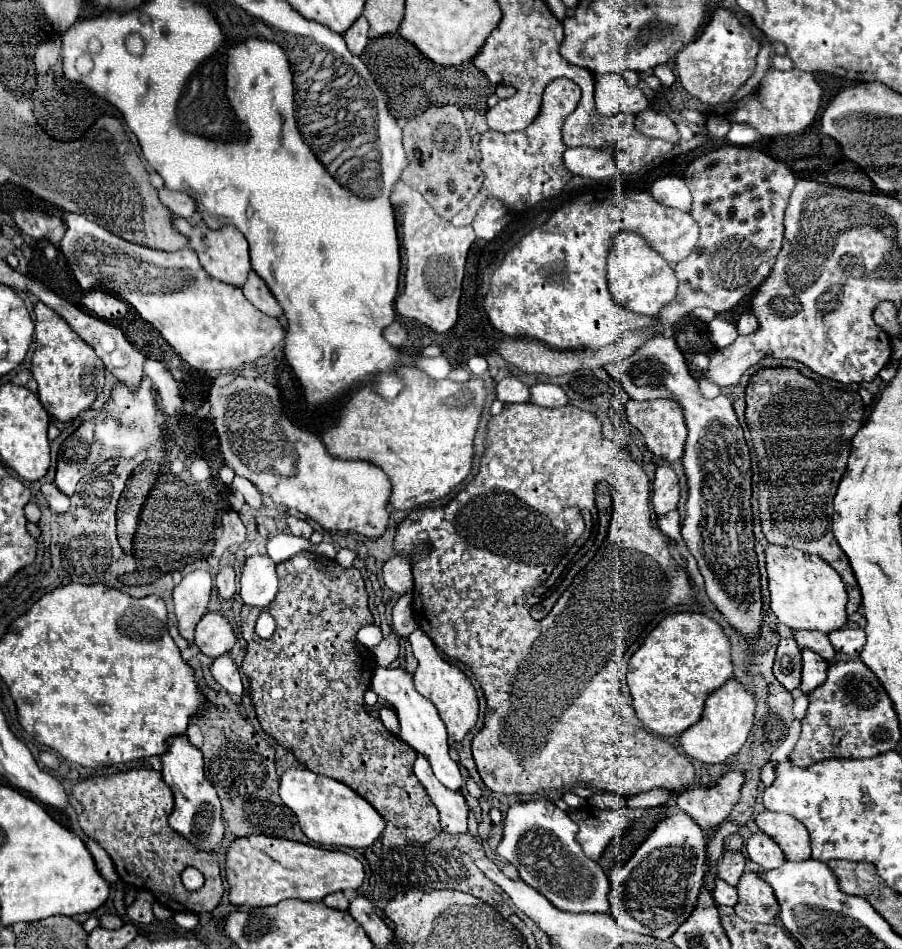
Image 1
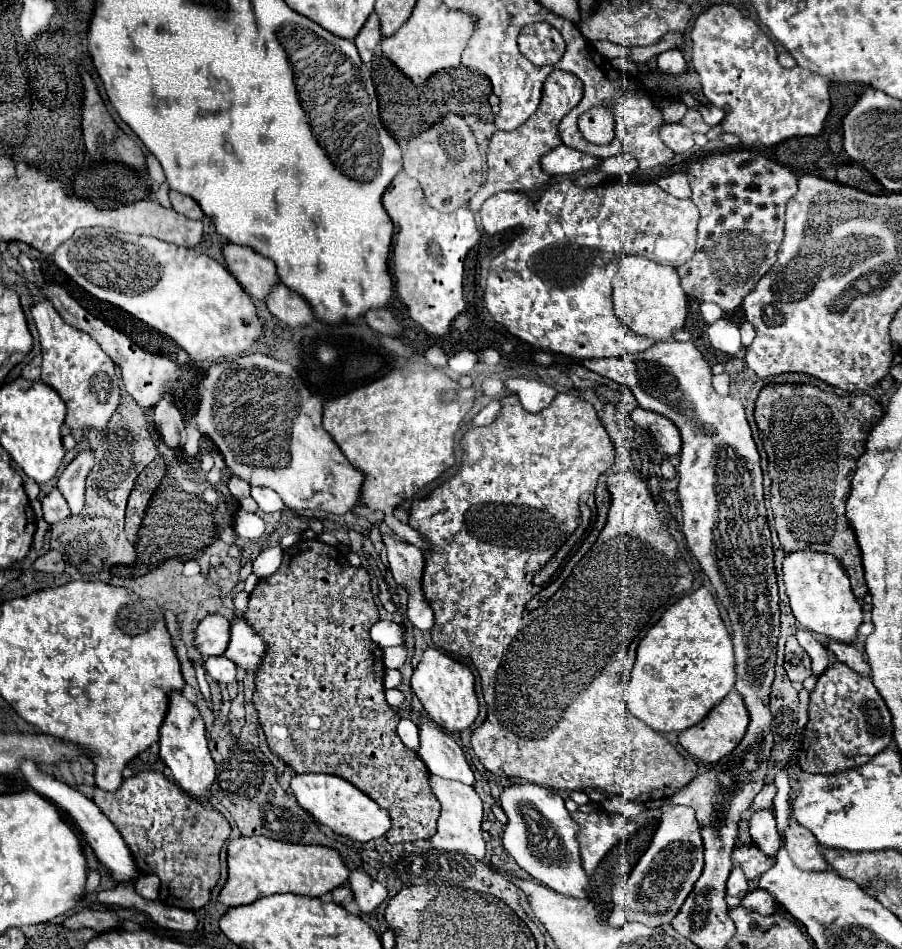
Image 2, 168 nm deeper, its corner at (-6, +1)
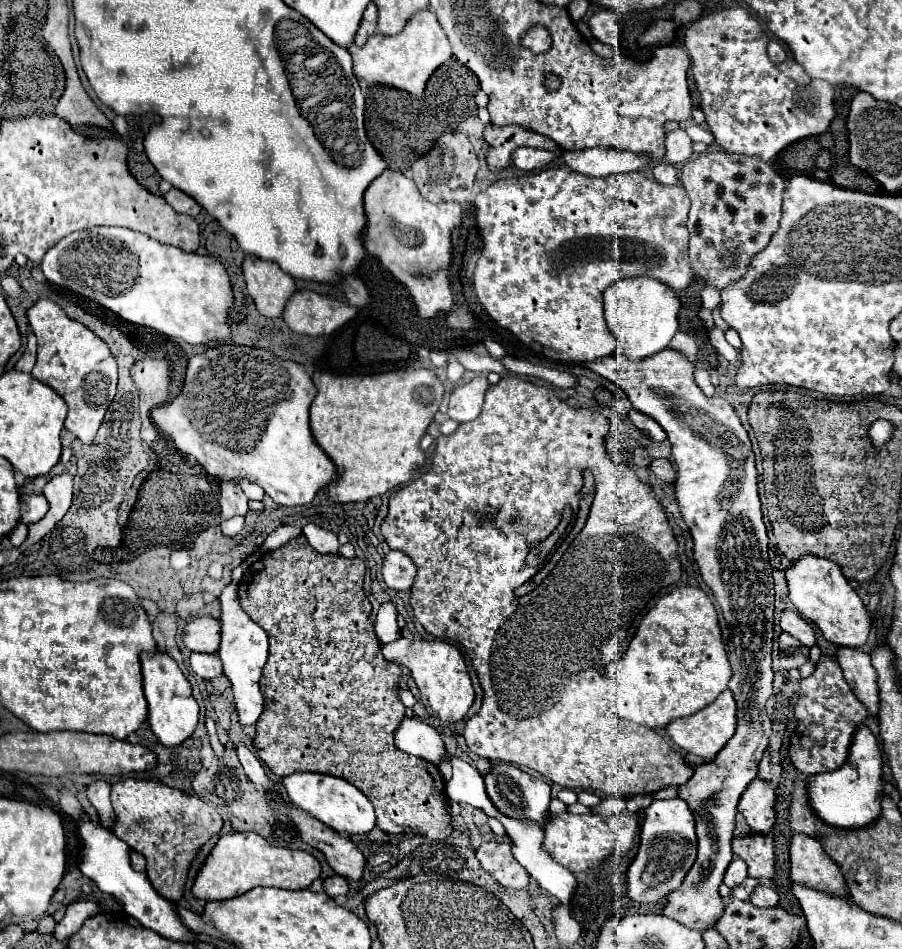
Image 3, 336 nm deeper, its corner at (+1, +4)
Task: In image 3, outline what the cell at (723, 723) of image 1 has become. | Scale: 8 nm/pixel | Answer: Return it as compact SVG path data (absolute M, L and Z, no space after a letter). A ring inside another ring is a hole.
M726 689L722 691L714 703L710 703L708 707L700 709L698 713L690 715L690 717L684 717L684 719L676 719L672 721L666 731L670 735L670 739L684 751L688 753L694 753L706 761L714 759L716 753L728 743L728 739L734 735L734 729L736 729L736 701L732 697L732 691Z

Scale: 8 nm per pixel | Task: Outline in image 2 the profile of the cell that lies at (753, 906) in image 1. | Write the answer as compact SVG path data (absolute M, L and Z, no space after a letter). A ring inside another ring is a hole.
M755 888L755 890L747 892L743 896L741 906L751 910L751 912L757 912L761 916L771 916L775 912L775 900L773 900L773 896L767 890L763 890L763 888Z

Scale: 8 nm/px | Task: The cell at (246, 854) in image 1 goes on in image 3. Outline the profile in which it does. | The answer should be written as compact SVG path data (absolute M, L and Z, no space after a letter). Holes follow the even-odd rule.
M228 833L218 839L192 885L192 895L200 901L222 901L238 897L254 887L306 889L320 877L320 863L306 851L274 847L258 833Z

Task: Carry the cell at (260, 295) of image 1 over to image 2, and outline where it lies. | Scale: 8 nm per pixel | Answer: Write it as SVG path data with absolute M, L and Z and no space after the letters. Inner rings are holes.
M277 282L271 288L271 294L267 294L265 304L275 318L279 318L281 322L285 322L289 326L301 326L301 324L313 322L309 304L281 282Z

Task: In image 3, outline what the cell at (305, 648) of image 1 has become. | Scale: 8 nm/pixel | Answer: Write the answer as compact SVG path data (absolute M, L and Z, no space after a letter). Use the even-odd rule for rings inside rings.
M304 535L272 553L264 553L244 571L238 583L240 607L268 633L270 641L268 663L260 677L264 711L256 721L252 747L258 759L278 777L286 777L294 771L316 771L350 781L374 805L376 827L384 833L414 833L426 839L448 839L452 835L446 811L448 797L438 767L394 745L394 731L406 717L406 707L398 697L402 667L386 661L380 651L380 641L370 621L372 605L362 591L364 573L366 567L362 559L320 555L308 545Z

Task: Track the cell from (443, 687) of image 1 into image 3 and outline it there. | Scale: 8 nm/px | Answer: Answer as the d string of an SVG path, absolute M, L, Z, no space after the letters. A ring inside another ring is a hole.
M398 639L398 659L404 667L412 671L412 677L420 689L422 703L432 709L440 721L456 723L460 721L474 703L474 687L468 675L462 653L448 641L424 641L424 639Z

